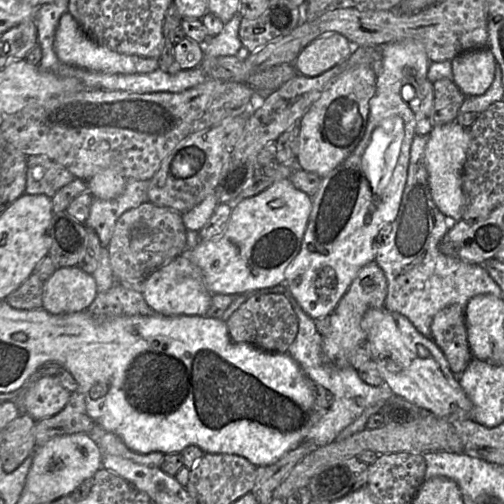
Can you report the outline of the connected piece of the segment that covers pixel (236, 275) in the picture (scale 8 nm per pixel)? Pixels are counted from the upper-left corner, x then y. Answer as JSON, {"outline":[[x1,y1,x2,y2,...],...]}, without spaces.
{"outline":[[284,178,282,180,273,183,271,186,269,186,261,193,249,198,245,198,242,201,238,202,238,204,233,206,227,227,220,237,218,237,215,240,200,241,192,251,184,255,188,255,195,263,195,265,198,267,198,269,200,270,203,276,207,289,212,294,239,295,243,293,253,292,284,284,286,269,295,259,295,257,298,255,301,249,302,240,308,225,312,208,313,208,313,198,308,196,306,193,298,190,297,188,295,188,289,178]]}

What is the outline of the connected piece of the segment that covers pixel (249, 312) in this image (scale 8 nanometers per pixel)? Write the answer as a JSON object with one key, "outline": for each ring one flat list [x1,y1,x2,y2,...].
{"outline":[[257,294,247,300,230,316,227,329,232,341,246,343,271,353,287,353,298,333,297,315,284,294]]}

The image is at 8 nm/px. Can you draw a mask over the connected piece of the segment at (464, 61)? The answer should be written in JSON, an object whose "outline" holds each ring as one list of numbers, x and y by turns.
{"outline":[[489,47,463,52,451,65,453,82,465,96,480,96,493,82,496,60]]}

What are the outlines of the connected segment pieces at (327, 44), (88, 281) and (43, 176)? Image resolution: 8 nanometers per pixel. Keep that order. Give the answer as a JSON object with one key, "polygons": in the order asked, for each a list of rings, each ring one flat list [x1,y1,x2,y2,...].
{"polygons":[[[327,31,310,42,294,62,297,73,315,77,345,61,354,45,342,34]],[[78,266,57,267,44,281,43,308,53,314,85,311,97,295,94,277]],[[45,155,27,156,25,193,44,194,52,198,63,186,70,183,75,176,63,165]]]}

